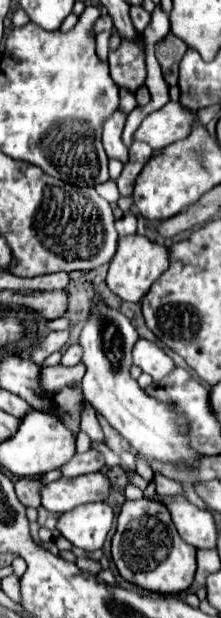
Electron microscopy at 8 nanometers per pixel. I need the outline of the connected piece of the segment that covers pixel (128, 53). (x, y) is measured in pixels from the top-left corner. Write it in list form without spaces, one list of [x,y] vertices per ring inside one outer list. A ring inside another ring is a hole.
[[[121,42],[121,46],[109,52],[109,68],[115,84],[127,86],[135,92],[145,82],[145,52],[139,44]]]

